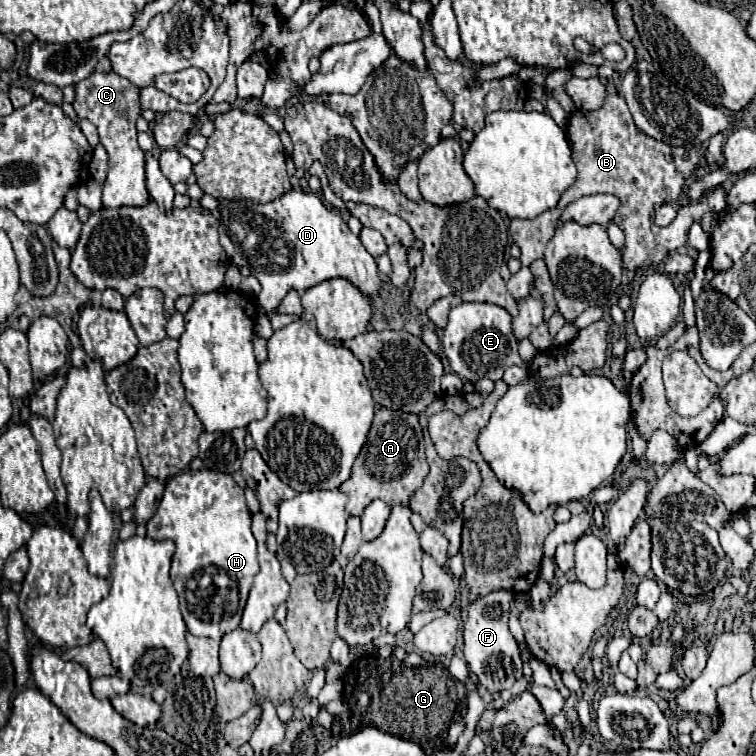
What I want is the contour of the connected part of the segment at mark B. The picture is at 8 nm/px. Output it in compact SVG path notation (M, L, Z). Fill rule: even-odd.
M619 93L607 95L603 107L597 111L575 111L569 117L567 133L571 139L573 161L579 171L575 183L565 191L557 207L541 213L537 219L531 221L511 219L509 233L515 245L519 245L521 249L519 259L523 265L531 265L535 259L543 257L543 251L559 225L559 215L569 203L583 196L613 193L615 197L621 199L621 207L615 213L615 223L625 233L625 245L621 249L621 255L623 255L623 269L627 271L661 263L663 259L669 257L669 253L687 243L687 231L693 221L700 222L707 209L721 211L725 207L725 191L723 187L717 187L711 193L707 193L701 201L691 201L689 205L677 211L673 223L681 225L669 225L669 227L655 225L653 221L655 207L663 205L665 199L669 201L679 199L685 175L691 175L691 171L697 167L699 155L693 147L671 147L641 133L635 127L629 109Z

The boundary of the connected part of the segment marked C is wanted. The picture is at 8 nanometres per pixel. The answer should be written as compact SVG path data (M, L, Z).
M93 73L77 83L73 107L79 119L89 119L97 131L103 147L109 153L109 171L103 183L103 207L143 207L149 203L145 187L145 153L137 145L135 121L139 117L139 89L117 73Z

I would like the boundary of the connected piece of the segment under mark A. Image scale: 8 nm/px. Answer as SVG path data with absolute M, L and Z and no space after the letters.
M377 407L373 427L359 457L353 463L351 477L339 487L349 497L347 513L359 517L363 509L375 499L381 499L391 507L397 503L407 503L411 493L423 483L427 469L429 465L425 461L419 417L413 413L395 413L391 409Z

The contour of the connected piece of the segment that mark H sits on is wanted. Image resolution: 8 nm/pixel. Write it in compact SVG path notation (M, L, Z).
M189 469L171 477L165 483L157 513L147 521L147 537L175 543L171 579L187 629L197 637L211 637L215 641L237 629L259 563L257 541L251 533L251 513L245 505L243 489L233 477L209 469Z

